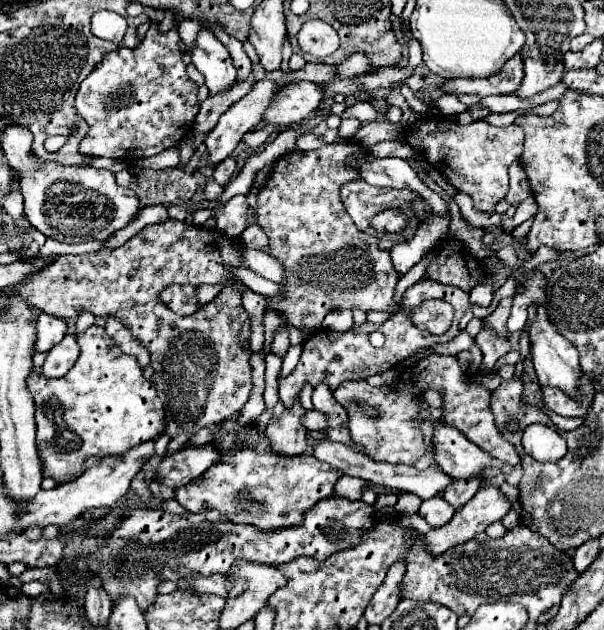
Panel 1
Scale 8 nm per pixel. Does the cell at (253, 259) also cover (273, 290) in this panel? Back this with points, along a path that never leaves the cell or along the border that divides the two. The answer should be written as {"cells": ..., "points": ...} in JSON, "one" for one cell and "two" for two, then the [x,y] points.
{"cells":"two","points":[[242,266],[256,272],[259,276],[265,277],[267,280],[278,283]]}

